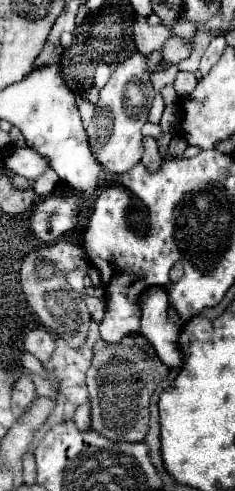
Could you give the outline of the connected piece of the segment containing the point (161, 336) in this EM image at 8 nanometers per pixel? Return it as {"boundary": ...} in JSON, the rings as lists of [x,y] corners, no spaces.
{"boundary":[[[158,286],[146,288],[140,294],[138,304],[140,304],[140,332],[148,338],[158,358],[166,366],[178,368],[180,354],[178,354],[176,342],[178,342],[180,326],[174,326],[170,318],[166,318],[168,296],[164,288],[158,288]]]}

